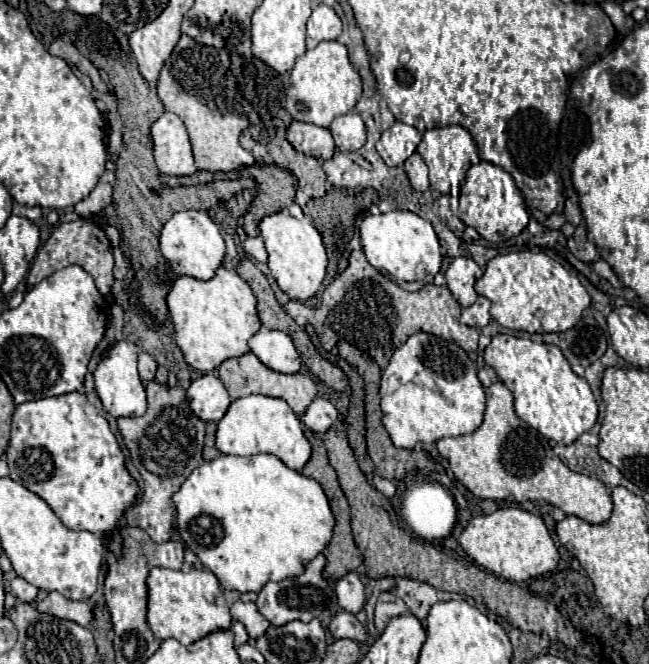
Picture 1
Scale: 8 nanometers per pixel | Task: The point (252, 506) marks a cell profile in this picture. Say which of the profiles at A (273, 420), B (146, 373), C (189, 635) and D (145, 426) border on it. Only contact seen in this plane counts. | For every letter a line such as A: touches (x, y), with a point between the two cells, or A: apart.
A: touches (265, 453)
B: apart
C: touches (217, 579)
D: touches (176, 491)

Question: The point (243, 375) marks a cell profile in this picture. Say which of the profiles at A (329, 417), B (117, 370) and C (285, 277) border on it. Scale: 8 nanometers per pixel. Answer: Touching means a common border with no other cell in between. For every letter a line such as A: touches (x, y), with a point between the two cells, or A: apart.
A: touches (309, 404)
B: apart
C: apart

